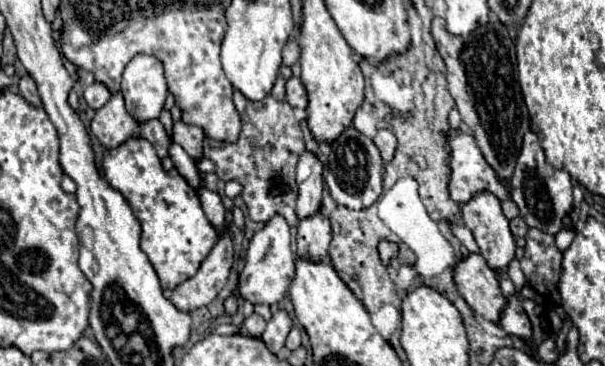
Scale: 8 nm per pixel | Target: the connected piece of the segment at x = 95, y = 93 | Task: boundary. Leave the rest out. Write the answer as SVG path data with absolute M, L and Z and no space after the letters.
M93 82L85 88L85 102L93 108L93 110L99 110L105 102L109 102L111 98L111 92L107 90L107 86L103 86L101 82Z

